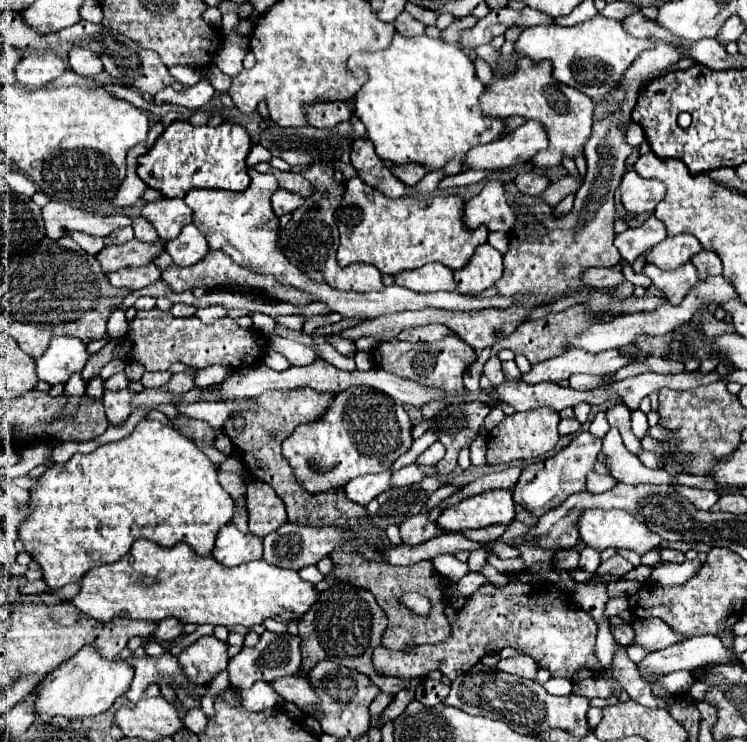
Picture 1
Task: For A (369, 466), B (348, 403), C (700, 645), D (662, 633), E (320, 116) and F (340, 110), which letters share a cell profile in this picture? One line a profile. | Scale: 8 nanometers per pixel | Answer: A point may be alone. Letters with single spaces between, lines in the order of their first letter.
A B
C
D
E F

